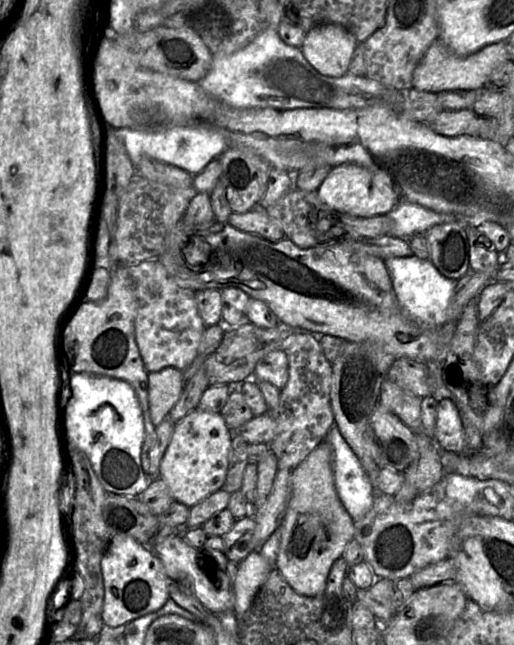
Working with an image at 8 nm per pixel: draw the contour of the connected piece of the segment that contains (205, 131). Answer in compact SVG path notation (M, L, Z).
M182 124L157 133L121 128L115 130L115 135L125 145L133 165L141 157L150 157L192 176L201 173L213 159L219 158L228 149L225 137L218 130L201 124Z

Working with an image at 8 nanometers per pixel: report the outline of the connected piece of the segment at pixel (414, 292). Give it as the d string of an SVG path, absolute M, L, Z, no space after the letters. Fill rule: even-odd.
M393 257L384 260L384 263L391 276L397 300L408 314L432 328L438 328L452 320L449 306L458 281L444 278L429 259Z

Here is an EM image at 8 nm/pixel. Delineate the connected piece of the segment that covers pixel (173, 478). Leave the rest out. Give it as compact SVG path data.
M195 409L174 424L159 469L159 477L167 484L174 501L191 508L223 488L233 436L220 413Z

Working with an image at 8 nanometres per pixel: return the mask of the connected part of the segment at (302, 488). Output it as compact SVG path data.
M325 439L292 470L290 486L288 506L278 527L280 544L275 568L297 593L304 596L316 596L324 590L333 562L342 558L346 545L354 539L354 521L338 497L333 475L333 449Z

